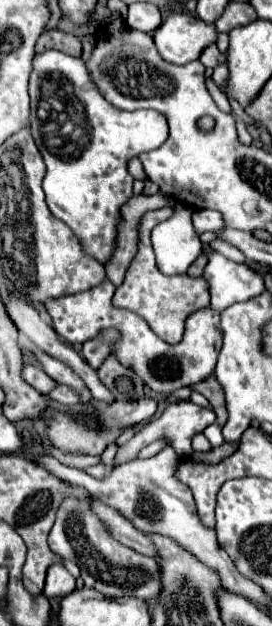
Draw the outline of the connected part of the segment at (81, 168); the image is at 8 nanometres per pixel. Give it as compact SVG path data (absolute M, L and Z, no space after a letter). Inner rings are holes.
M53 49L36 54L33 58L29 95L31 95L31 135L47 165L47 175L43 179L47 205L55 217L59 217L73 229L73 233L83 245L83 251L87 255L93 255L93 259L97 259L101 265L105 265L115 251L117 225L121 223L119 209L133 195L133 177L127 173L127 161L143 151L157 149L159 145L165 143L169 135L167 119L151 109L121 111L113 107L95 89L95 83L91 81L81 57L71 57ZM51 73L61 73L69 79L69 83L75 87L75 97L83 107L83 115L79 121L73 121L73 127L69 125L69 129L59 129L57 133L53 133L55 137L49 139L43 135L43 131L39 131L41 121L37 119L35 111L41 99L41 81Z

